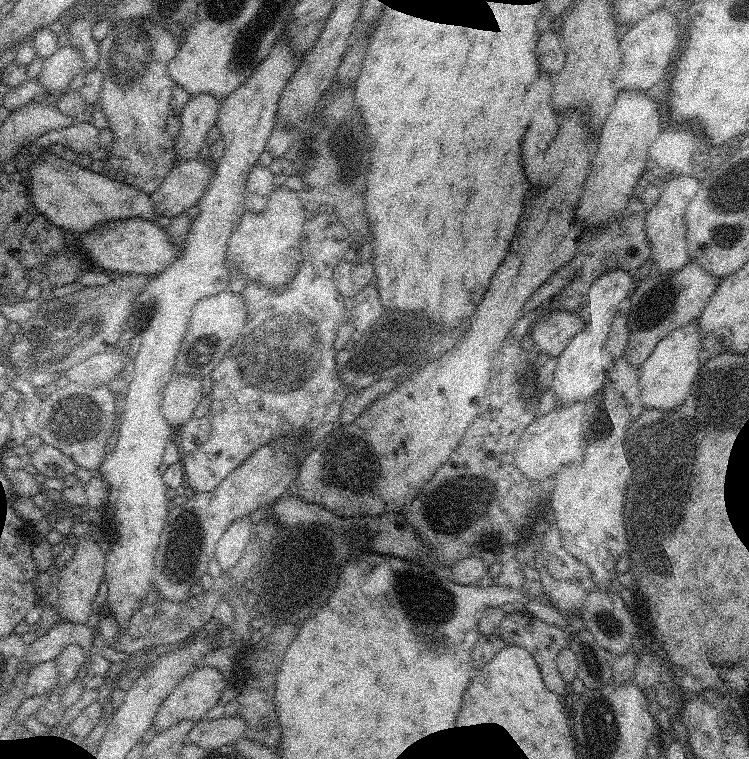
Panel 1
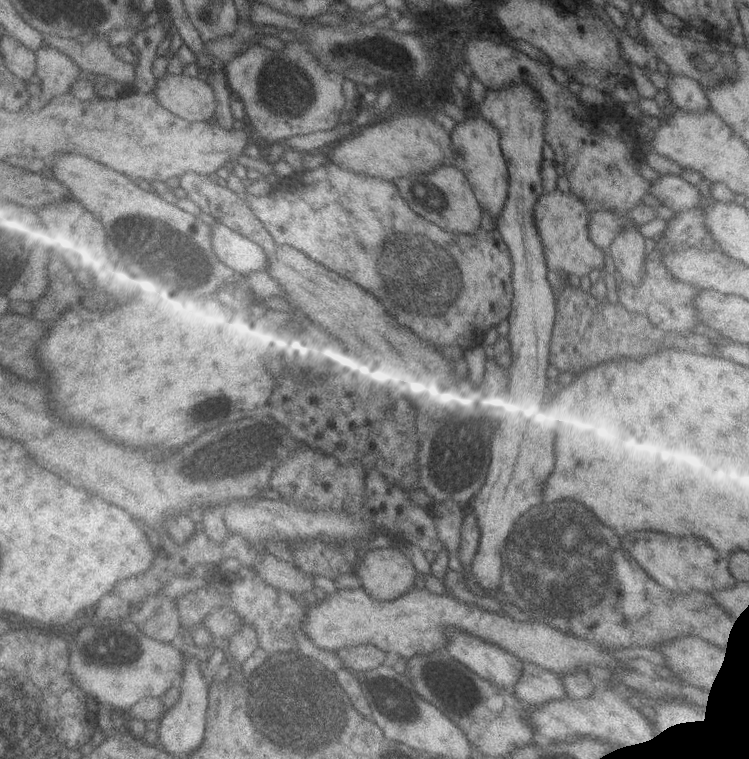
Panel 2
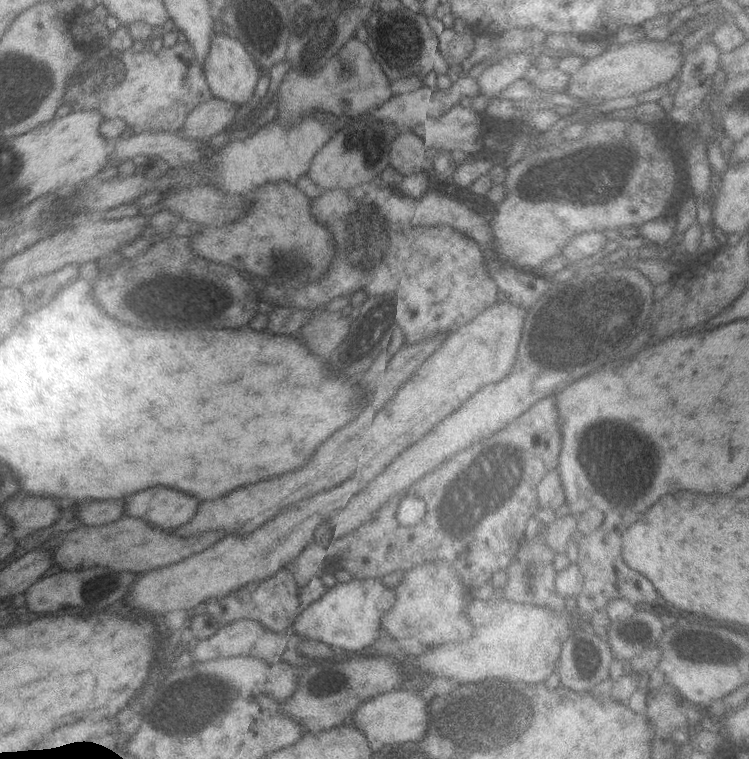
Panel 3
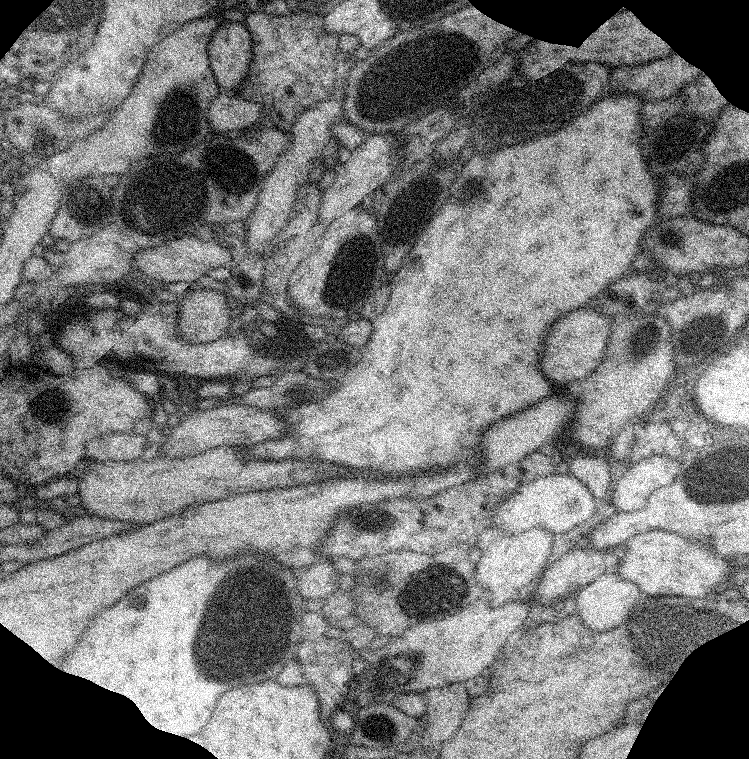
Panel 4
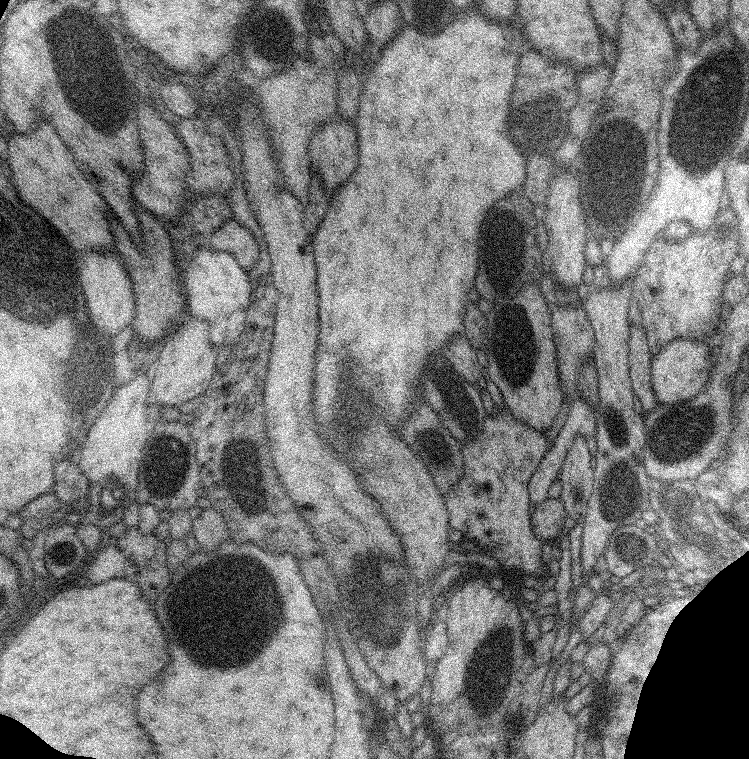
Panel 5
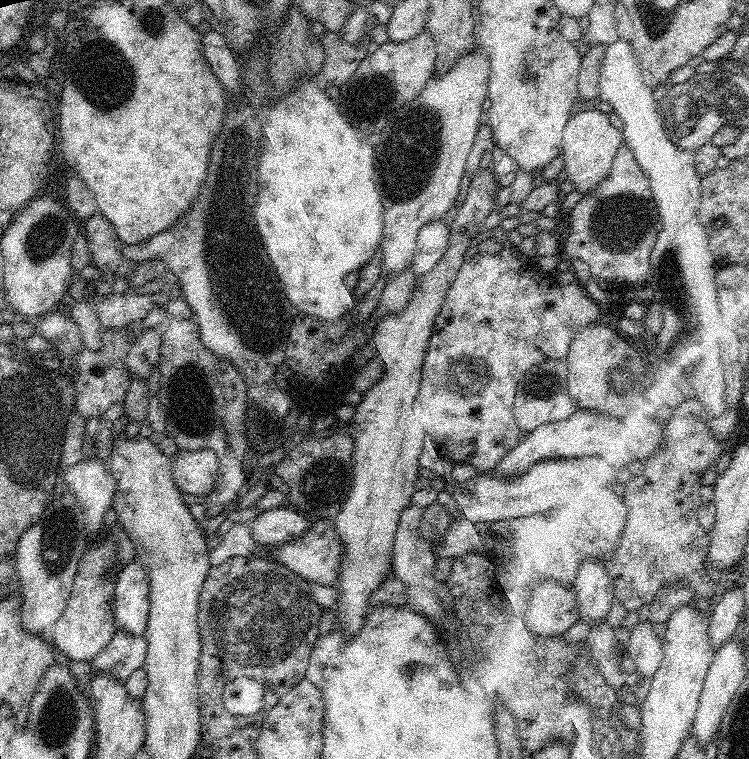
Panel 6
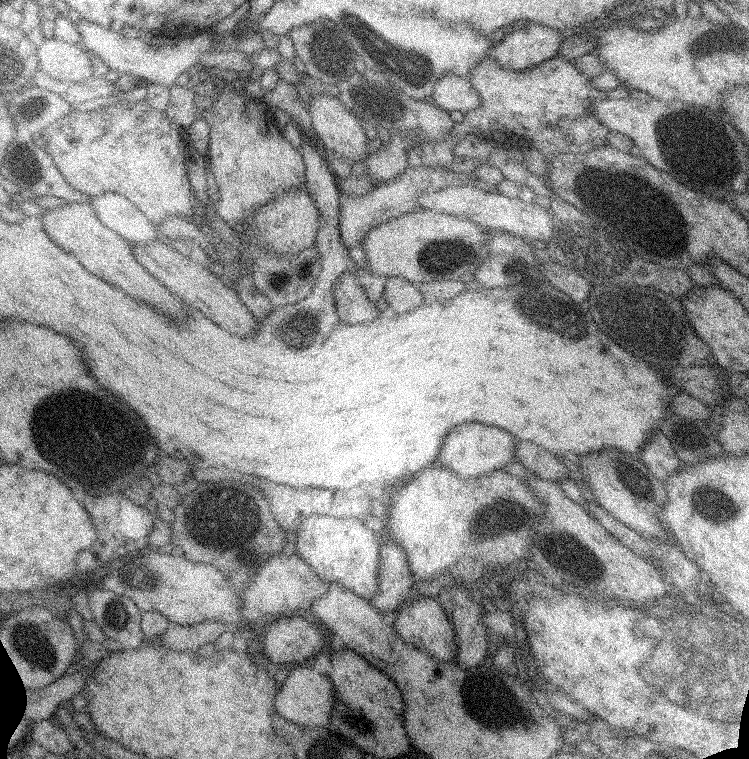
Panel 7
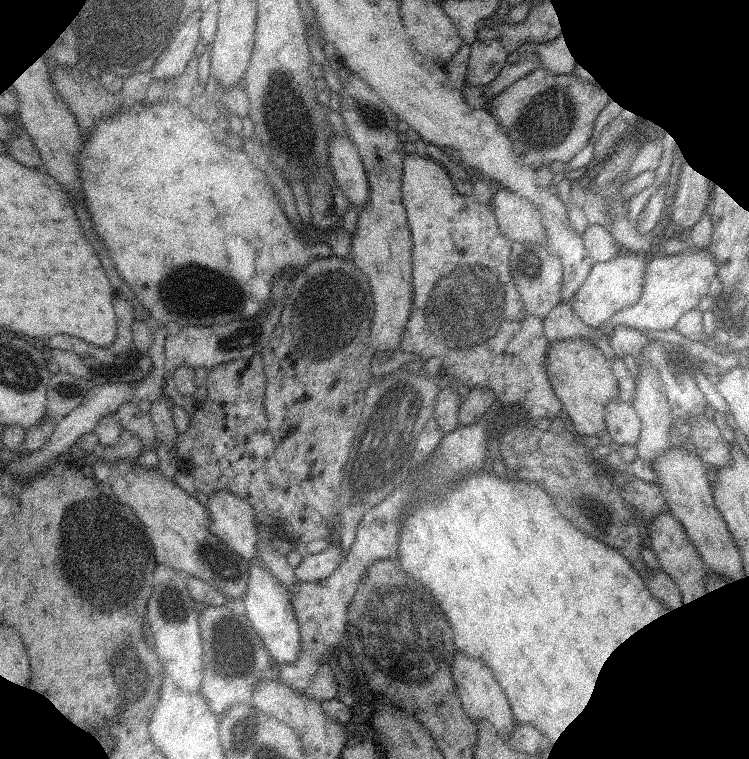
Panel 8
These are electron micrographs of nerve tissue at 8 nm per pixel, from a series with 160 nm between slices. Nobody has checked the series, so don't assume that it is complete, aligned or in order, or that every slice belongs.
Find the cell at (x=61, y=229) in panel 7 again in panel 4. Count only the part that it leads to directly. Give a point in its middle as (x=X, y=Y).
(x=146, y=489)

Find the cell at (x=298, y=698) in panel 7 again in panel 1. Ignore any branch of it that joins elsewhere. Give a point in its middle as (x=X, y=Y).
(x=669, y=370)

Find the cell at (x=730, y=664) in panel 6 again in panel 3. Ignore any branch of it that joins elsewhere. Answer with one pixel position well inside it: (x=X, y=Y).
(x=125, y=1)

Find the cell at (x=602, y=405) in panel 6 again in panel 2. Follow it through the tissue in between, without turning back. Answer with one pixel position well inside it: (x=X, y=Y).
(x=398, y=148)

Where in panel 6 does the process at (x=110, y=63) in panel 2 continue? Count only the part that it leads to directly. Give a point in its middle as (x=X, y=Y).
(x=591, y=63)

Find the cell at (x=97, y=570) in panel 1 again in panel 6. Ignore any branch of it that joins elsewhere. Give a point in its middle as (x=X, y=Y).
(x=590, y=146)

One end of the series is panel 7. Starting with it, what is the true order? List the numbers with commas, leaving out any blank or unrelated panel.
7, 4, 5, 3, 1, 8, 2, 6

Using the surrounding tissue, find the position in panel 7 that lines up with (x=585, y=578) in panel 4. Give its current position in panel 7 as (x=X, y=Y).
(x=329, y=659)

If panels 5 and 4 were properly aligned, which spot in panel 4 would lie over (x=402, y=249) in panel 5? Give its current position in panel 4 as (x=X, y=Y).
(x=474, y=313)

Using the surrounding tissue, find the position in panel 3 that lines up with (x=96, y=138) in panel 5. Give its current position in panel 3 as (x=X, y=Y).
(x=270, y=711)

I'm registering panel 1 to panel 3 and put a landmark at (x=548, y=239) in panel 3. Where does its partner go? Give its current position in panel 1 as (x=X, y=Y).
(x=223, y=535)

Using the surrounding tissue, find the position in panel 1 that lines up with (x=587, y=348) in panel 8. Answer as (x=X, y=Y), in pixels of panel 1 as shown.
(x=230, y=229)

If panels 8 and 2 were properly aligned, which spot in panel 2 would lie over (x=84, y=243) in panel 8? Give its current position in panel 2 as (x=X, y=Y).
(x=50, y=479)

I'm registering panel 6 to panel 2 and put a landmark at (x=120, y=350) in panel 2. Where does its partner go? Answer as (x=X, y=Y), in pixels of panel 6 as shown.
(x=308, y=118)

